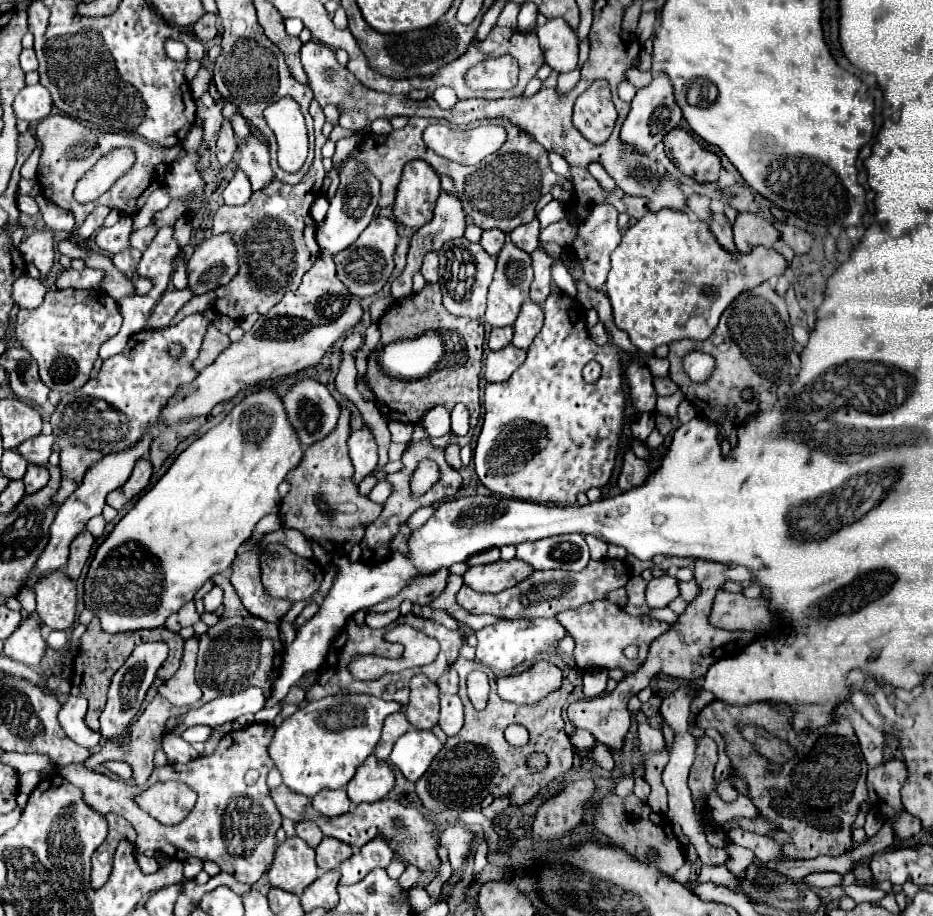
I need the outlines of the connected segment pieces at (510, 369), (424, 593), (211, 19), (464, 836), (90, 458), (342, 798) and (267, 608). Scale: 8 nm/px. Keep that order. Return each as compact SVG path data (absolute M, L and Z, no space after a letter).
M512 344L504 346L498 352L488 352L484 378L488 382L506 382L526 360L526 350L520 350Z
M440 568L438 572L434 572L432 575L417 577L408 584L408 588L404 588L395 598L378 603L371 607L370 611L386 612L398 609L404 600L410 600L413 604L429 605L444 590L446 578L448 578L446 568Z
M206 12L196 24L194 24L194 36L208 44L212 42L216 36L218 36L218 16L212 14L212 12Z
M461 825L452 826L442 832L440 846L444 846L448 850L448 862L454 872L460 870L462 858L470 852L468 844L471 844L474 838L477 838L477 834L471 829L462 828Z
M68 446L60 452L60 470L62 470L62 486L60 492L52 498L56 504L64 502L80 484L84 472L102 458L102 452L80 448L80 446Z
M332 790L332 792L318 792L312 798L312 806L322 812L324 816L340 816L350 810L352 802L348 800L346 790Z
M250 548L244 554L240 554L232 564L230 582L236 588L244 608L252 612L252 616L260 616L262 620L280 624L280 620L290 610L292 602L270 598L262 584L260 584L260 562L258 562L258 548Z

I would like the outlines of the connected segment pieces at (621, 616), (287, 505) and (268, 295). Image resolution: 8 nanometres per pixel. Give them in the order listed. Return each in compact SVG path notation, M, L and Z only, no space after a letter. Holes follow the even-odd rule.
M608 600L590 602L590 604L576 608L576 610L560 612L556 618L568 630L568 634L574 638L574 642L576 642L574 660L584 672L592 670L592 668L620 668L624 672L634 672L638 668L638 664L624 656L624 648L628 648L630 644L636 644L640 648L640 656L644 662L650 642L656 636L670 630L670 624L666 624L666 622L650 620L648 616L642 616L642 618L630 616L630 614L622 612L620 606L616 606Z
M340 410L340 420L332 434L328 434L324 440L318 440L316 444L308 446L304 450L304 456L296 468L292 468L292 474L286 476L286 482L290 484L288 496L282 500L280 508L280 520L284 528L300 530L306 538L312 538L320 542L328 554L342 554L346 556L354 544L358 544L364 536L366 526L376 520L382 512L382 504L374 504L368 500L368 496L360 496L356 484L352 484L354 466L348 456L348 440L350 436L350 410ZM320 502L328 504L328 512L320 510Z
M316 100L310 106L310 114L314 118L314 130L316 130L316 157L303 179L296 185L274 180L270 186L254 192L248 204L220 206L214 214L212 232L214 234L232 232L238 246L240 272L232 278L230 284L220 288L224 300L228 302L228 314L232 318L240 320L252 312L266 314L272 306L276 306L282 300L284 292L294 290L300 284L302 276L312 268L312 262L320 256L318 244L314 242L316 228L314 220L310 220L310 208L308 208L310 192L314 202L316 196L320 196L325 176L323 157L320 154L320 148L326 142L326 136L322 136L324 114Z

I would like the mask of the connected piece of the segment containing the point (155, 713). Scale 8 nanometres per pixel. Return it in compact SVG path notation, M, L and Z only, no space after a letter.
M156 696L156 698L146 706L146 710L132 722L132 728L128 728L128 742L130 742L130 744L108 744L108 742L106 742L106 744L102 746L102 750L98 752L98 756L96 756L96 754L90 756L88 762L84 762L84 766L94 768L96 764L106 762L106 760L120 760L120 762L130 764L134 782L136 782L138 786L144 786L146 780L148 780L148 776L150 776L150 772L152 772L152 768L154 768L152 758L154 758L154 752L158 750L158 738L164 734L164 724L166 724L166 720L168 720L170 716L174 716L174 714L178 714L178 712L180 712L180 710L178 710L178 708L172 708L168 700L164 700L162 696Z

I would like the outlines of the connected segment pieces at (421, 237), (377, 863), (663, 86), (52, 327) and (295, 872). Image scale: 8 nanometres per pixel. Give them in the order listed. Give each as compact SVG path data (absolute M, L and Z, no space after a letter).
M440 194L438 202L436 202L436 208L434 208L434 218L422 226L410 240L410 250L408 250L408 264L404 268L404 272L392 282L392 298L394 300L402 300L404 296L412 294L412 276L420 270L422 266L422 258L428 254L428 252L438 252L442 248L442 244L446 240L454 240L454 238L460 238L464 234L464 228L466 228L466 218L464 218L464 212L462 212L462 204L456 196L450 196L450 194Z
M376 836L362 848L358 848L344 864L340 864L340 884L356 884L360 882L372 868L386 868L390 860L394 858L394 852L384 840L384 836Z
M660 74L656 76L650 86L646 88L640 88L634 96L634 100L630 102L630 112L622 124L622 130L620 130L620 142L628 144L634 148L634 152L644 152L644 154L650 154L654 150L654 146L658 142L662 142L662 138L678 126L678 122L682 120L682 112L680 108L676 106L674 102L674 96L672 96L672 84L668 80L666 74Z
M48 290L38 308L18 312L16 340L38 362L40 378L50 390L74 392L88 382L98 348L120 326L122 314L118 304L104 290Z
M298 836L286 838L276 848L274 862L268 868L268 878L270 886L292 894L302 894L302 890L318 878L314 848L304 844Z

